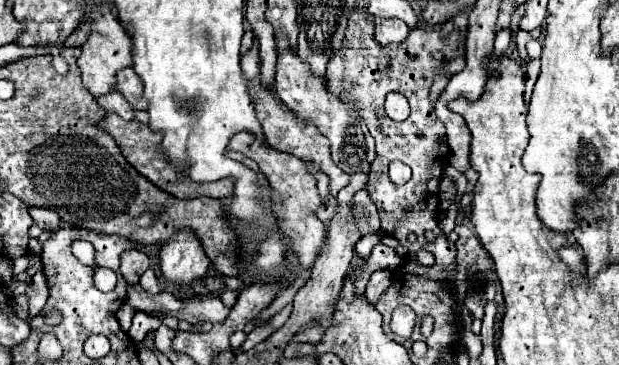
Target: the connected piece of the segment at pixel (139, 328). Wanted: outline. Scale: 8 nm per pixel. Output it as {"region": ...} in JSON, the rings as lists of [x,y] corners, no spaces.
{"region":[[[136,313],[128,335],[132,337],[134,343],[140,343],[146,337],[148,331],[156,331],[160,325],[166,325],[166,327],[170,327],[170,329],[176,331],[178,329],[178,319],[174,319],[170,315],[166,315],[166,317],[148,317],[144,313],[140,313],[140,315]]]}

